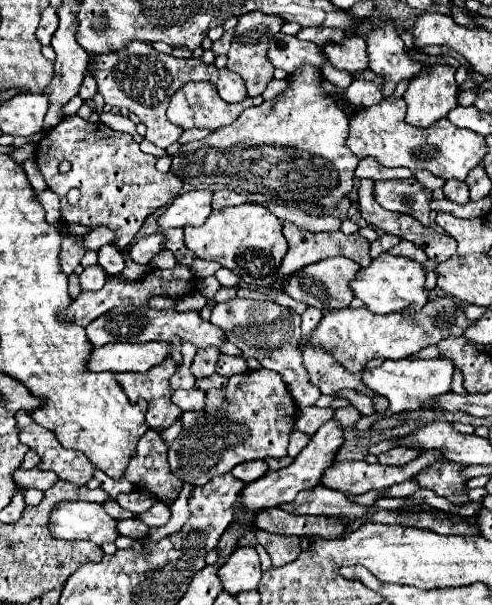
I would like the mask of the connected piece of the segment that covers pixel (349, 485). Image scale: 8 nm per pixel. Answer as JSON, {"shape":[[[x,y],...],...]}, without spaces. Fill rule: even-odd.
{"shape":[[[429,450],[429,452],[421,452],[413,462],[405,464],[405,466],[383,466],[383,464],[367,464],[367,462],[341,462],[341,464],[333,464],[329,470],[323,472],[321,482],[327,488],[339,490],[343,494],[365,494],[369,490],[381,490],[381,488],[389,488],[397,482],[405,482],[413,476],[417,476],[421,470],[437,464],[439,460],[445,460],[437,450]]]}

